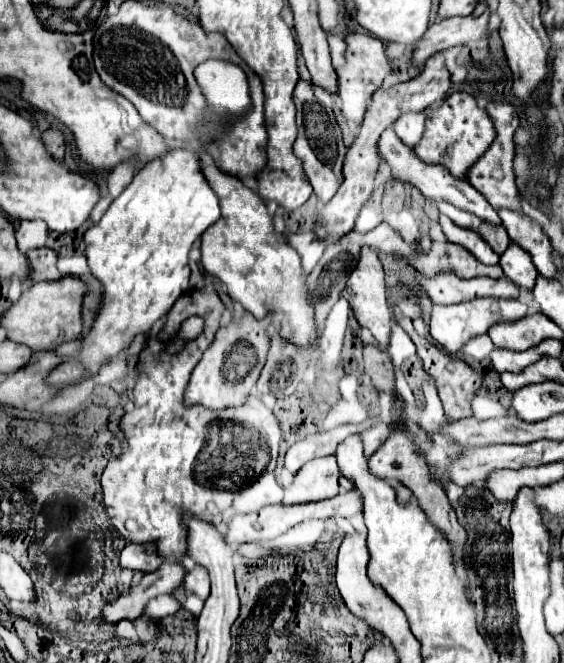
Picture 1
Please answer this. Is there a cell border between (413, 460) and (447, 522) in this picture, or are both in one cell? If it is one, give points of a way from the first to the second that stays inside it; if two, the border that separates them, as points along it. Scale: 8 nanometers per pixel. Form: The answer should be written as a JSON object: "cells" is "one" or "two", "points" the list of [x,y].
{"cells":"one","points":[[435,505]]}

